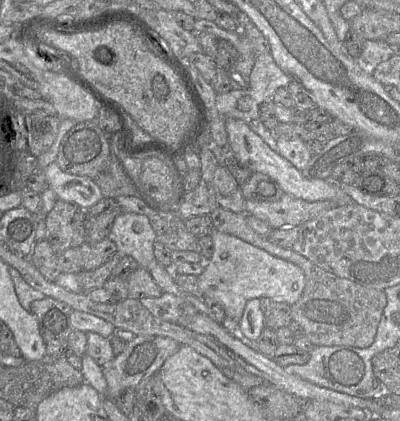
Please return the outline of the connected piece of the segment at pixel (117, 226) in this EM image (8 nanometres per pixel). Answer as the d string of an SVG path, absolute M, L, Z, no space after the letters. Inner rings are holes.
M120 212L108 236L117 247L119 256L131 256L139 267L154 266L154 244L158 236L148 217L132 212Z

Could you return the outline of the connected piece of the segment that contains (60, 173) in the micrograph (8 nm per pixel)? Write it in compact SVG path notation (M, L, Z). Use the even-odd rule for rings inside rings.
M56 162L44 168L49 187L58 198L73 203L82 210L89 210L103 198L100 187L94 179L63 171Z

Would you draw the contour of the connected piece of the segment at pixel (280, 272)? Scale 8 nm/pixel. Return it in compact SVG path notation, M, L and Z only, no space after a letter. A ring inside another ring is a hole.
M213 229L214 252L205 263L205 269L198 276L202 299L212 299L220 304L226 317L237 325L243 315L247 301L251 299L272 299L295 304L304 291L305 275L296 264L272 255L240 238Z

